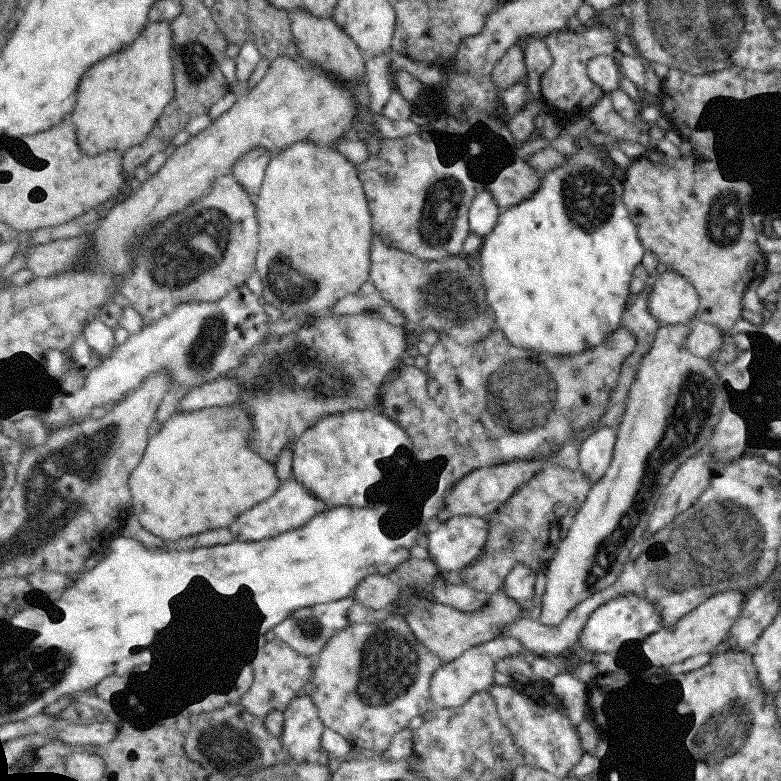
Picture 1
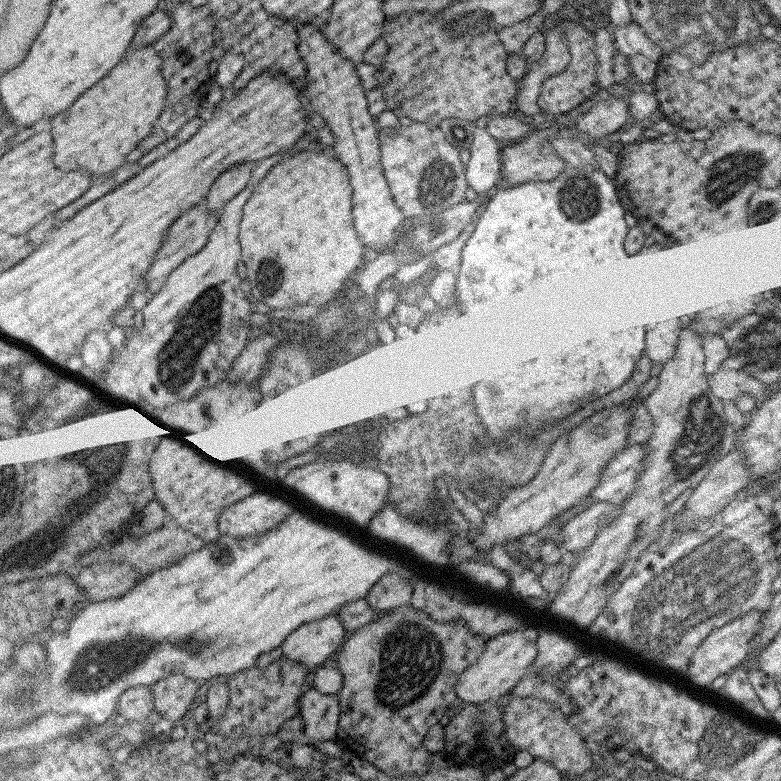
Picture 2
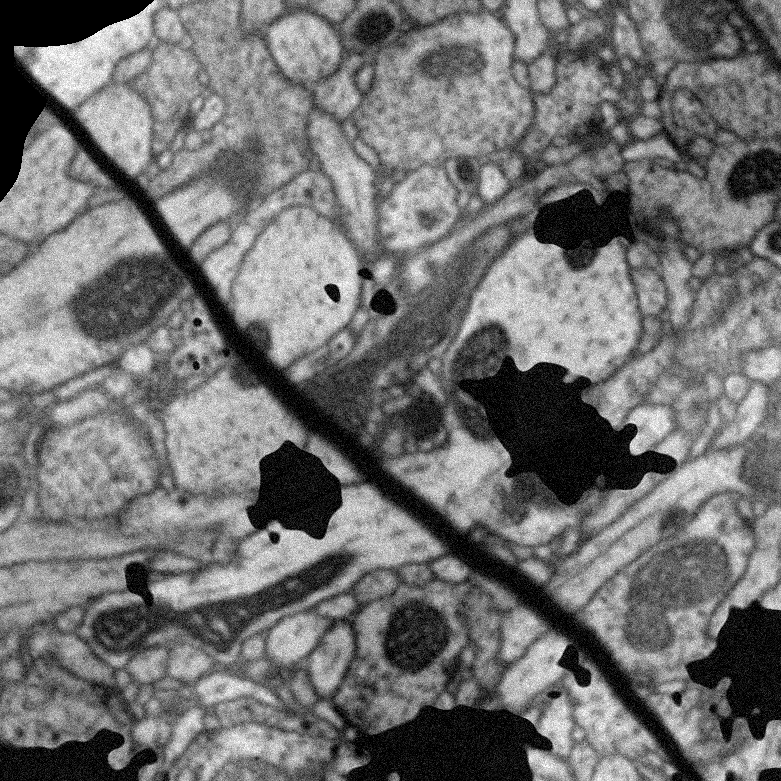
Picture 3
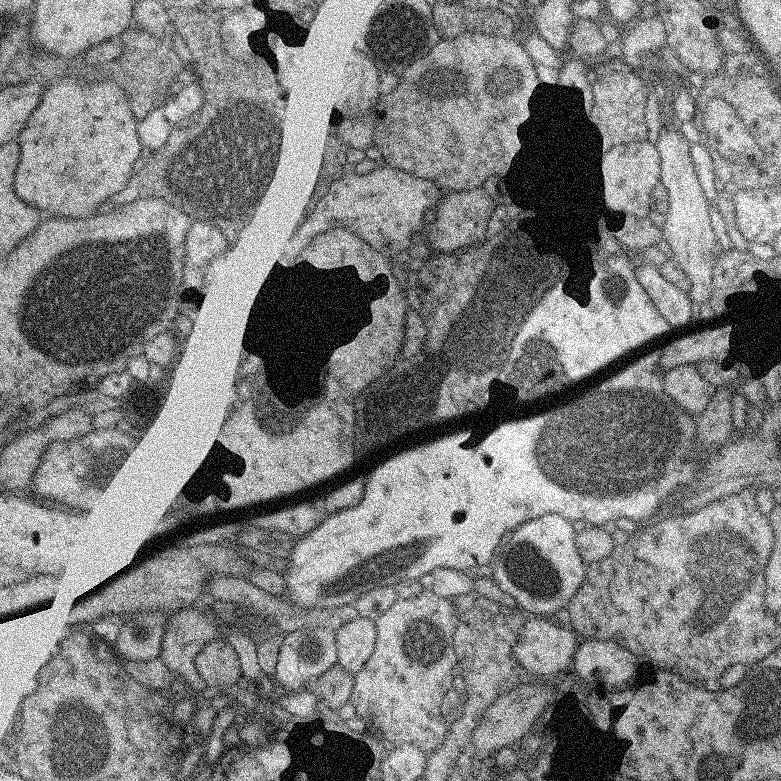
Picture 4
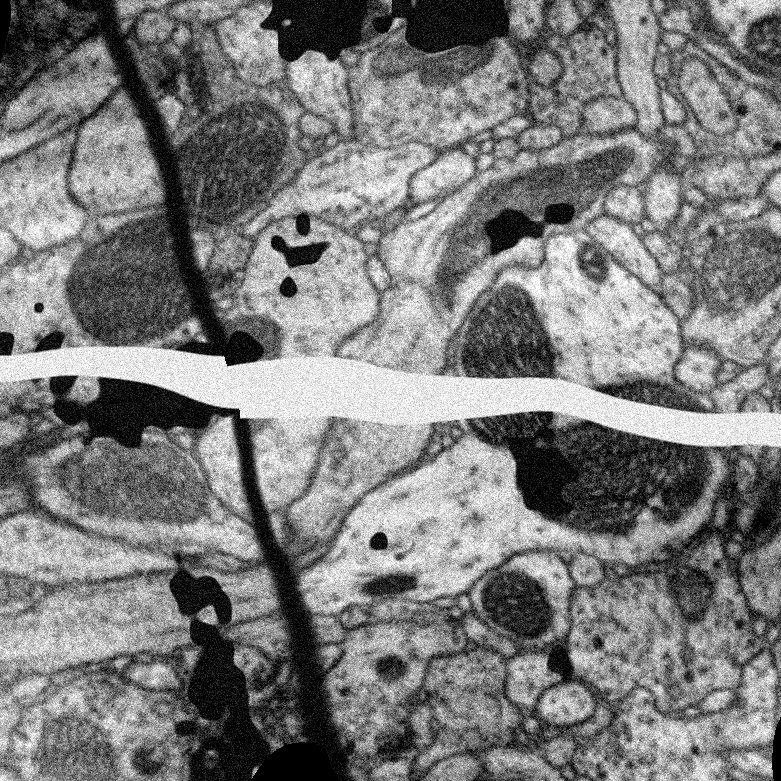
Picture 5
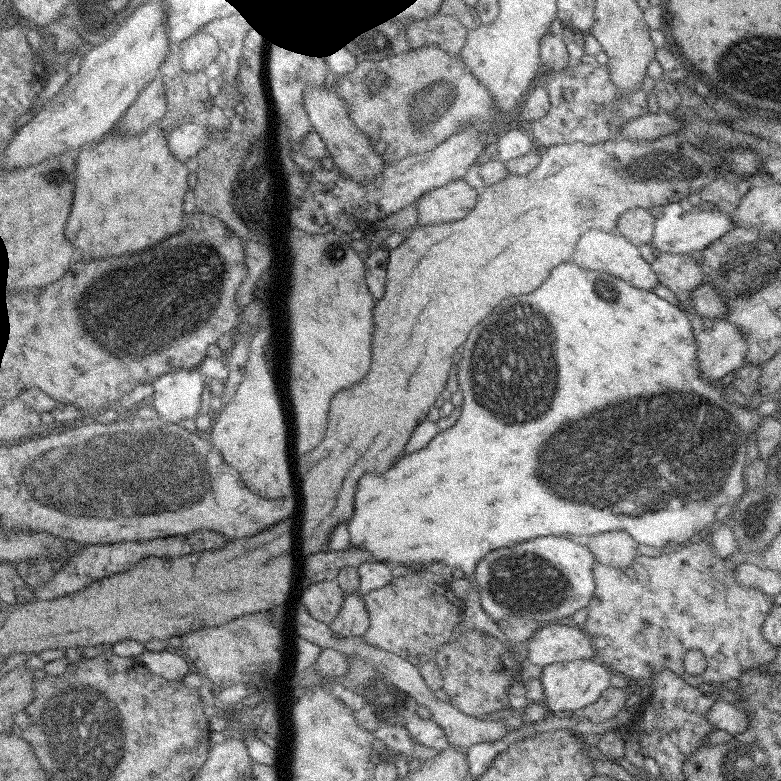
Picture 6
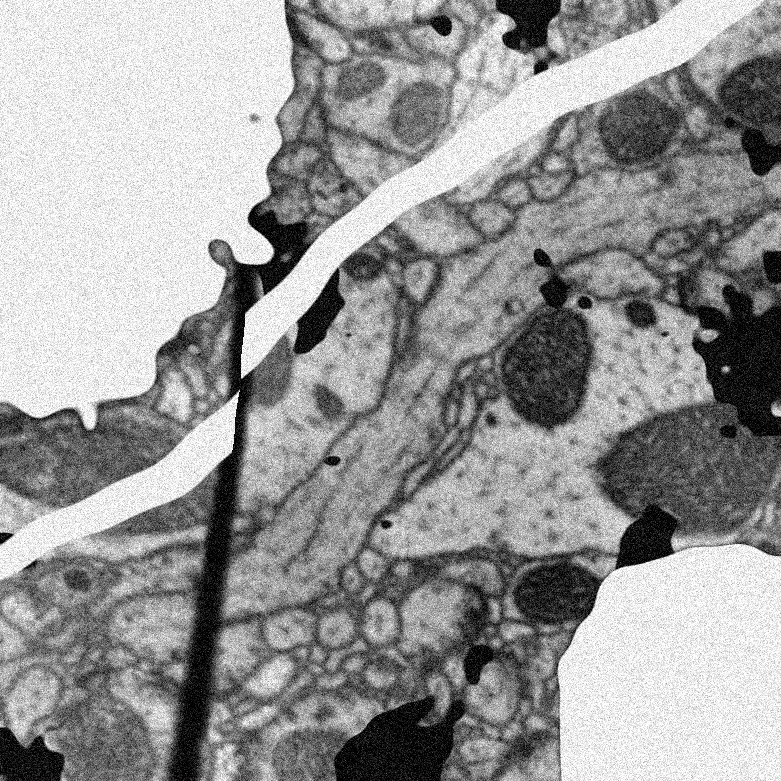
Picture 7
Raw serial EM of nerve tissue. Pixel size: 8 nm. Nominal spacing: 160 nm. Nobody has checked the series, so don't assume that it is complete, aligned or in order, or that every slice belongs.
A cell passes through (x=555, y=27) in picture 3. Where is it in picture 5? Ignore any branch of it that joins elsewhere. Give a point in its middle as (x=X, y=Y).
(x=565, y=18)

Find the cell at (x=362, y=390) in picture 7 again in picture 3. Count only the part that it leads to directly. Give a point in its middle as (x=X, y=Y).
(x=300, y=285)

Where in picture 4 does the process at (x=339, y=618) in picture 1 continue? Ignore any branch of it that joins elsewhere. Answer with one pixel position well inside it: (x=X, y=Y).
(x=305, y=655)

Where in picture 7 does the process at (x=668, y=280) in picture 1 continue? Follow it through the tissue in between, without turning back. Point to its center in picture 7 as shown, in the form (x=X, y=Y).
(x=611, y=274)

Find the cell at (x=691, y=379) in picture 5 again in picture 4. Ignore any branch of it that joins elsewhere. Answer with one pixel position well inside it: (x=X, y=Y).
(x=685, y=386)

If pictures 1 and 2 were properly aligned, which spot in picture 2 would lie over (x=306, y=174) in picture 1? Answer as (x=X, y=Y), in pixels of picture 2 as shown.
(x=295, y=154)

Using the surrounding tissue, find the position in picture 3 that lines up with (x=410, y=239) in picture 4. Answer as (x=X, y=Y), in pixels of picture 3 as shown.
(x=372, y=228)

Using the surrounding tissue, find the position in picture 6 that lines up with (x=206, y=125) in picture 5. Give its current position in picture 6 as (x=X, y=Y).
(x=248, y=132)

